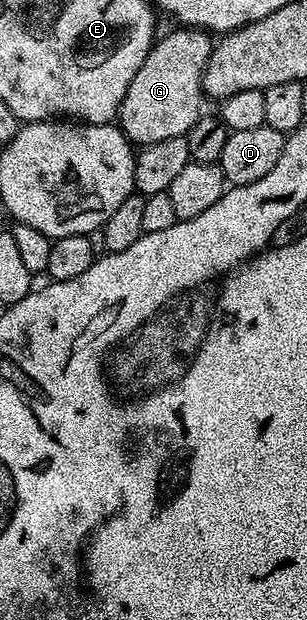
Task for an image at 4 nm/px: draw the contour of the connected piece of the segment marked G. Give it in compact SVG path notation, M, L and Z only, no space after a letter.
M178 26L175 29L175 32L170 32L167 36L159 35L155 39L154 45L150 47L148 58L144 58L144 66L140 66L140 70L136 70L136 78L132 78L132 86L128 86L128 94L124 94L122 105L118 108L117 127L121 128L131 145L145 146L163 142L168 138L185 136L203 115L202 79L215 41L212 39L211 33L204 32L200 28Z

